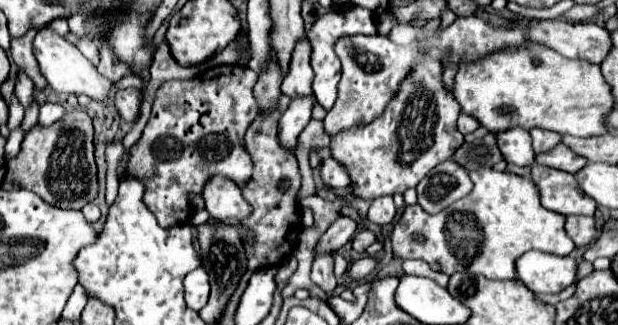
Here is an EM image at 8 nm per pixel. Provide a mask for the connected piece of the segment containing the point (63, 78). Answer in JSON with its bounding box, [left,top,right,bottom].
[33,29,113,103]

